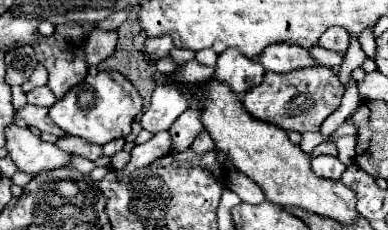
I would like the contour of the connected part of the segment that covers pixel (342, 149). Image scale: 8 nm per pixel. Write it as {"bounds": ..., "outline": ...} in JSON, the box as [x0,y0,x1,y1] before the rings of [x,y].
{"bounds":[335,136,355,166],"outline":[[[341,136],[335,140],[335,146],[339,150],[339,160],[345,166],[353,164],[353,148],[355,148],[355,136]]]}

